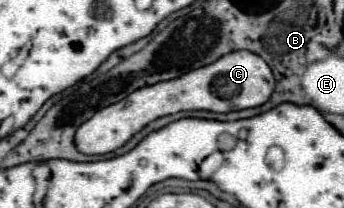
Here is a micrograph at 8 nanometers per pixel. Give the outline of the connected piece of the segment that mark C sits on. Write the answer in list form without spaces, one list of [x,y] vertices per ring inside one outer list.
[[[232,51],[218,61],[192,69],[176,79],[140,87],[120,103],[96,111],[76,131],[76,147],[84,155],[104,155],[122,147],[134,133],[144,129],[150,121],[178,111],[204,109],[212,113],[228,113],[236,109],[258,107],[270,99],[274,91],[274,75],[268,63],[252,51]]]

